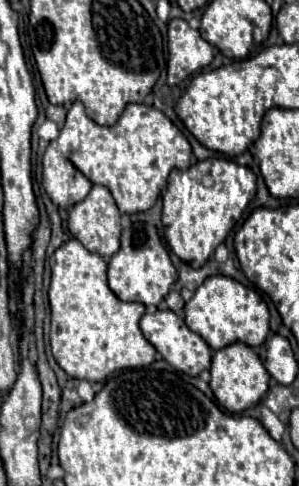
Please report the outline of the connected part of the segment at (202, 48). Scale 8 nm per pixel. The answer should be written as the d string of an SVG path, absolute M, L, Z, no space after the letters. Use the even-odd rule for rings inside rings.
M185 19L169 21L167 83L177 85L213 61L213 47Z

